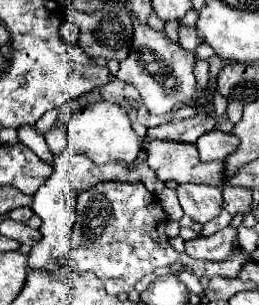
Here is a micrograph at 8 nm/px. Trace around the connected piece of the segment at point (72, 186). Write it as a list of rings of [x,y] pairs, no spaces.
[[[66,152],[54,158],[56,168],[52,172],[52,176],[46,180],[44,186],[40,186],[36,190],[36,194],[32,196],[32,210],[34,214],[38,214],[42,218],[42,242],[38,242],[28,258],[28,268],[36,270],[36,272],[48,272],[48,274],[56,274],[58,270],[58,258],[68,256],[70,252],[70,230],[72,224],[76,222],[76,200],[78,194],[94,188],[100,182],[108,182],[108,180],[126,180],[126,182],[142,182],[150,192],[158,194],[162,182],[156,180],[156,172],[152,172],[152,168],[142,162],[140,166],[128,170],[130,164],[104,164],[104,166],[94,166],[92,160],[86,160],[84,154],[74,154],[74,152]]]

